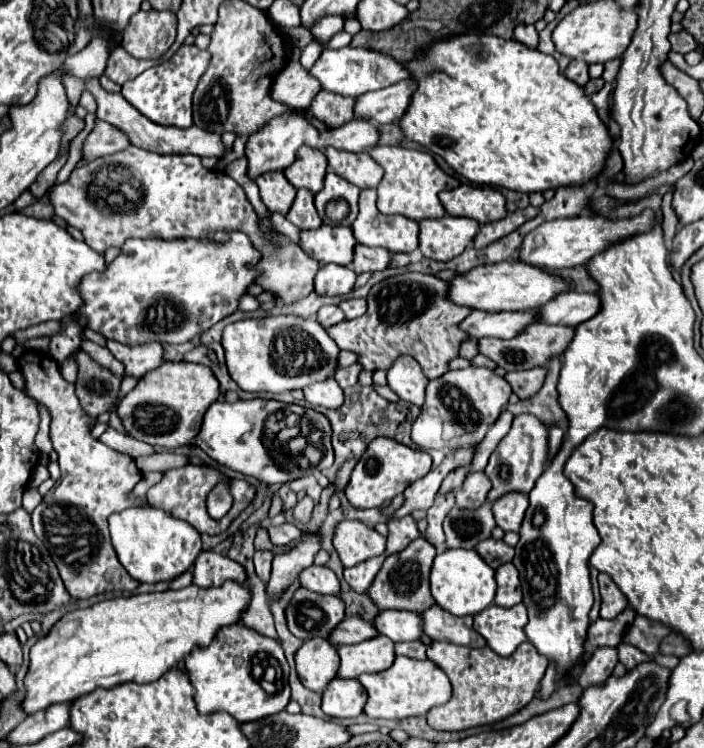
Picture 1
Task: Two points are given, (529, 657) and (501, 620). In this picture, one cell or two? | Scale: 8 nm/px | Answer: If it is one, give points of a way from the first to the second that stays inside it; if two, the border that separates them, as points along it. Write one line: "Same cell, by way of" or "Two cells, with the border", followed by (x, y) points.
Two cells, with the border (486, 645), (498, 653), (498, 655), (507, 657), (512, 655), (527, 640)

